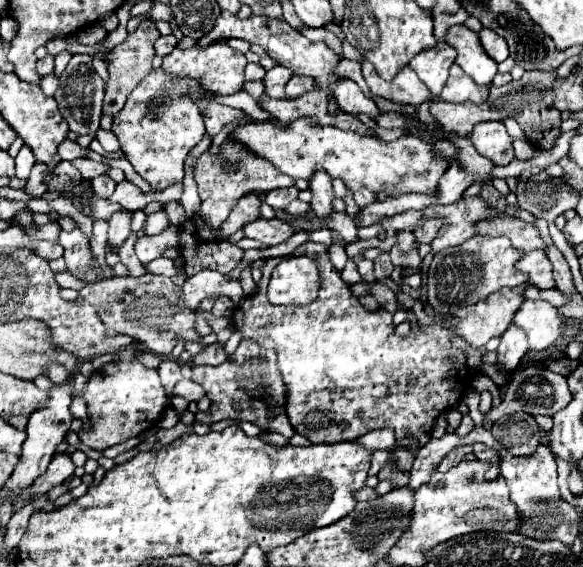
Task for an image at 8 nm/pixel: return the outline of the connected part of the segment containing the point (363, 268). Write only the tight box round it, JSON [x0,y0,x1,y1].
[358,259,376,283]

